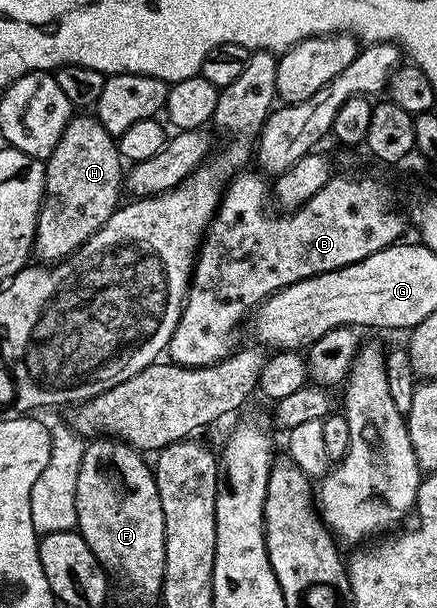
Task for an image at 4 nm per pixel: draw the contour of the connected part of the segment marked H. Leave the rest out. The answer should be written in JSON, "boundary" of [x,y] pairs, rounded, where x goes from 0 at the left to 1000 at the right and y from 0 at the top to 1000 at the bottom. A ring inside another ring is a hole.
{"boundary":[[[167,189],[151,214],[142,214],[142,227],[133,227],[133,240],[124,240],[124,253],[110,257],[101,271],[101,331],[87,352],[80,419],[92,419],[101,431],[135,431],[176,414],[265,350],[279,329],[275,309],[279,316],[286,296],[288,276],[279,268],[268,225],[254,224],[217,189]]]}

